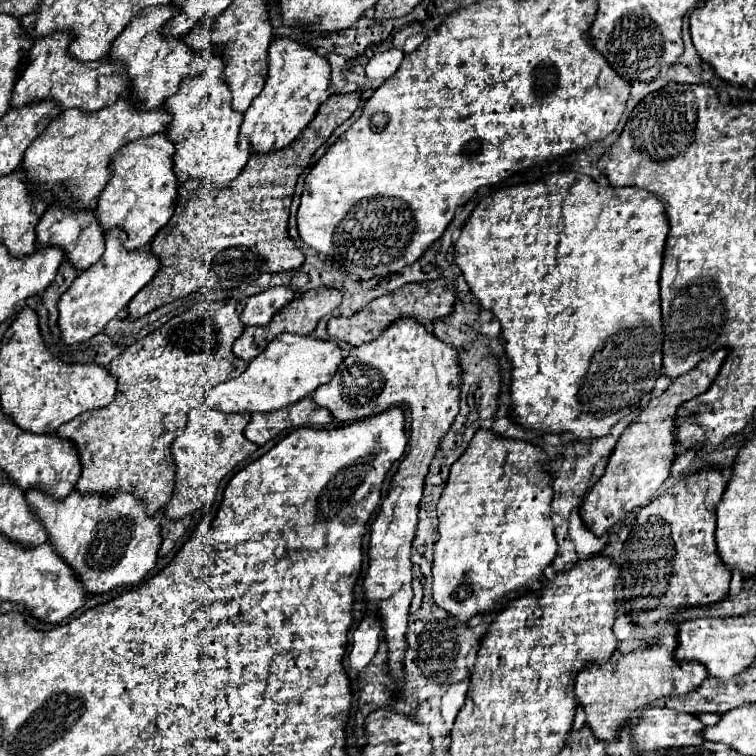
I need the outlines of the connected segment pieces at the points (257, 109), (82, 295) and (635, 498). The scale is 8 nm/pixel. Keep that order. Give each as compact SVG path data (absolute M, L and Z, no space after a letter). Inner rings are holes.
M288 38L274 40L268 50L268 76L264 90L244 112L242 122L242 136L250 142L252 152L270 154L292 144L304 126L310 124L318 106L328 96L328 84L330 64L324 60L324 56Z
M112 232L112 236L106 236L106 250L102 258L88 270L80 272L72 282L72 286L60 296L58 328L60 328L60 340L64 344L80 344L100 334L104 326L112 318L116 318L116 314L124 310L128 302L154 278L160 266L158 258L152 256L148 248L128 252L124 250L122 242L124 232Z
M724 350L714 352L712 356L702 360L692 372L676 378L676 382L672 382L670 388L664 390L658 398L650 400L648 406L636 416L636 420L630 422L628 428L622 432L618 444L610 454L604 476L592 486L592 490L586 494L580 506L580 516L588 526L588 530L592 530L592 534L602 536L610 532L612 526L616 526L618 522L624 522L634 508L646 506L656 496L656 492L668 478L670 466L674 462L672 416L676 414L676 408L684 400L690 400L710 388L724 356L726 356Z

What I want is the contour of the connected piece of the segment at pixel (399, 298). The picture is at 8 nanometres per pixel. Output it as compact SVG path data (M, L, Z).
M434 280L428 284L406 284L404 288L398 288L388 296L380 296L380 300L374 300L372 304L368 304L368 308L362 308L360 312L354 312L350 316L342 314L338 318L330 318L326 330L328 336L336 340L342 340L350 346L362 346L376 340L384 332L384 328L388 328L388 324L404 316L410 316L424 326L442 320L452 312L452 304L454 304L454 286L450 280Z

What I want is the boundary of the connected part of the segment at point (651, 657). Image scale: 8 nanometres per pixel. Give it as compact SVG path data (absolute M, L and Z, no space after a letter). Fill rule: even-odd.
M668 626L660 632L652 646L624 654L616 664L590 664L578 676L574 684L574 694L578 706L586 712L586 726L602 742L614 742L620 736L620 728L630 722L638 708L644 708L660 698L686 696L692 694L702 680L708 676L700 662L676 662L672 658L676 644L676 626Z

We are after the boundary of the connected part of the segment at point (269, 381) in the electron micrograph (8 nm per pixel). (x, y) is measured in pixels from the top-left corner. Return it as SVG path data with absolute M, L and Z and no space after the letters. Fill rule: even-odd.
M280 334L266 350L256 356L248 368L234 380L218 384L206 396L206 404L220 412L274 412L288 408L310 396L318 386L328 384L342 362L336 342L318 340L314 336Z

